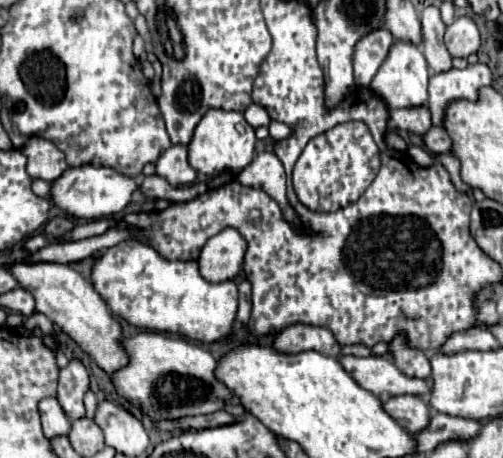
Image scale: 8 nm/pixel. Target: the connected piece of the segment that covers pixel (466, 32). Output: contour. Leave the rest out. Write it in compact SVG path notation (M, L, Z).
M458 16L448 28L446 28L446 48L452 56L466 58L474 54L480 46L480 34L478 26L470 16Z

